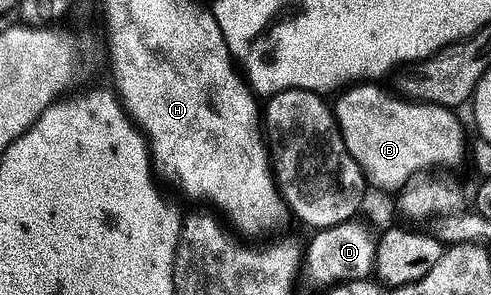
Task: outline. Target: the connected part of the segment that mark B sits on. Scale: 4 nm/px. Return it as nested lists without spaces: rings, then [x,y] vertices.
[[[367,81],[362,85],[351,85],[346,88],[338,96],[339,100],[334,100],[333,110],[335,112],[335,119],[339,122],[341,133],[345,137],[345,145],[349,149],[349,153],[353,153],[353,161],[357,161],[357,165],[361,165],[361,169],[367,175],[367,182],[372,188],[378,188],[380,191],[388,193],[399,193],[404,190],[407,184],[419,176],[424,174],[426,167],[459,167],[468,158],[469,155],[469,138],[463,132],[463,123],[458,119],[456,112],[449,107],[438,107],[437,105],[429,105],[428,103],[416,103],[408,101],[402,97],[396,97],[394,94],[390,95],[387,91],[382,91],[379,85],[374,82]]]

